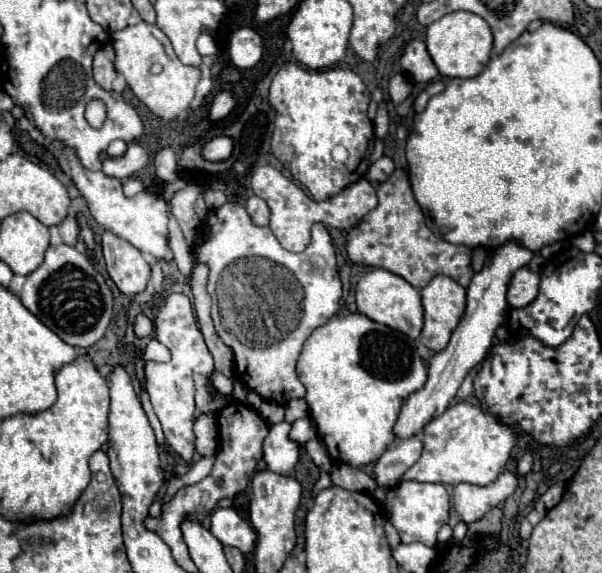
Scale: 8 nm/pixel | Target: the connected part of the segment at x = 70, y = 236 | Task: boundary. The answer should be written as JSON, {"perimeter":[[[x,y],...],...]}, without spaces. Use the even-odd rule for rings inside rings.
{"perimeter":[[[66,217],[66,219],[58,225],[58,229],[60,229],[62,241],[64,241],[66,245],[76,245],[80,231],[78,231],[78,221],[76,221],[74,217]]]}

